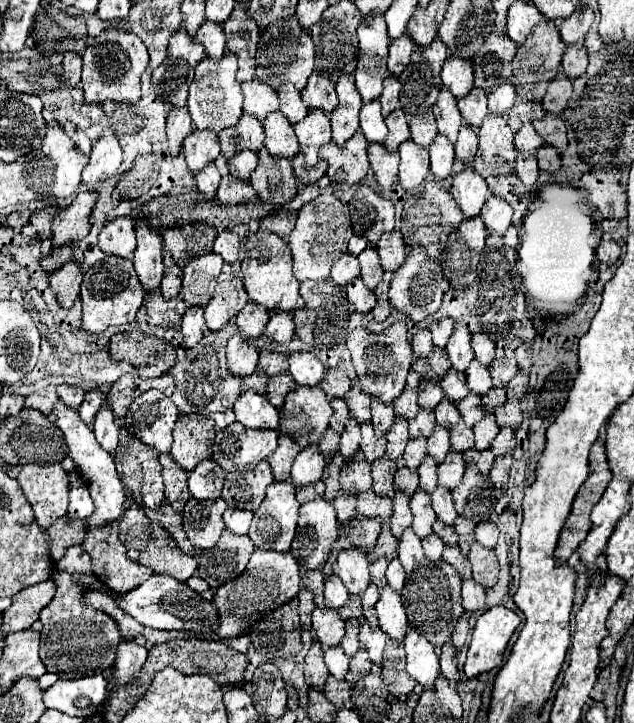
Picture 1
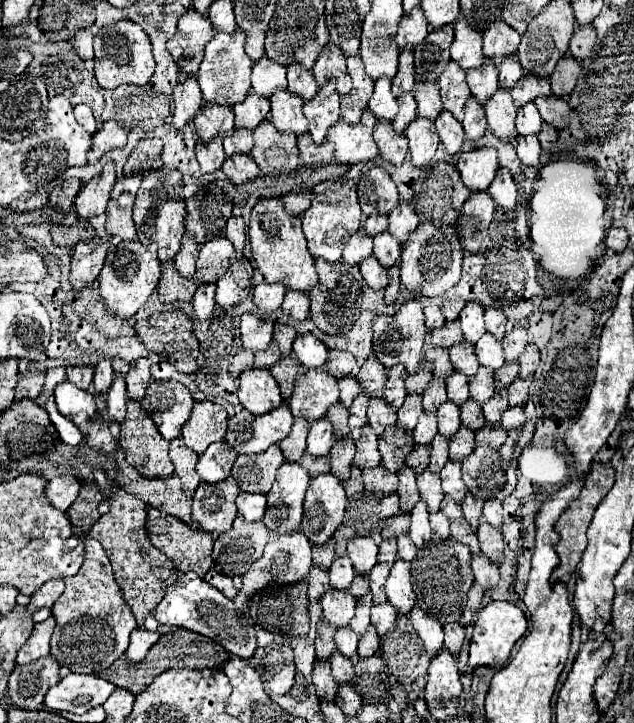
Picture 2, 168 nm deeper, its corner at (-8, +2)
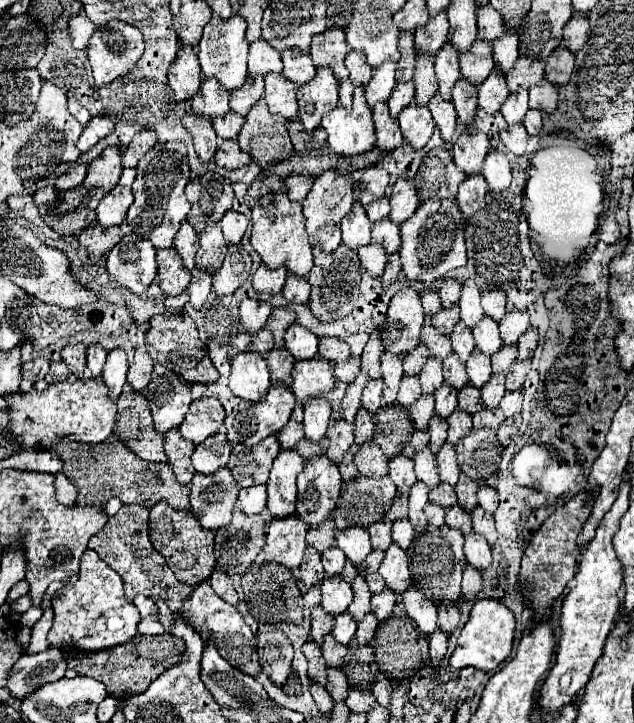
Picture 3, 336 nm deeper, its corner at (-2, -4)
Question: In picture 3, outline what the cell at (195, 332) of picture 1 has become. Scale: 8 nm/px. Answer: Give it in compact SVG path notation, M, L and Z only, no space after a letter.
M193 269L193 279L191 279L191 283L189 283L187 293L189 293L191 305L193 305L195 309L201 309L203 303L205 303L205 299L207 299L207 295L211 293L211 275L205 273L205 271Z

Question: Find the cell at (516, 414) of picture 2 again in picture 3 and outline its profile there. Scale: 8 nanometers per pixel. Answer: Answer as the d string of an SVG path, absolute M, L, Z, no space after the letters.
M513 391L513 393L507 393L499 405L499 409L503 411L503 415L509 419L517 413L521 413L521 403L523 403L523 391Z

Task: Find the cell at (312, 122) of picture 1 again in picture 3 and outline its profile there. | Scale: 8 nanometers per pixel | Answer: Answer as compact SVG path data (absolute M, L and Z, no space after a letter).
M317 69L313 81L297 89L297 101L301 113L299 119L311 135L319 127L321 117L339 105L337 81L331 69Z

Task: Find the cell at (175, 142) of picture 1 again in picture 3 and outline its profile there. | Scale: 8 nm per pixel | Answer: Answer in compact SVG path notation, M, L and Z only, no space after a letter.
M181 47L177 51L177 59L171 63L169 73L169 87L175 91L175 101L187 101L199 91L201 83L201 69L193 47Z

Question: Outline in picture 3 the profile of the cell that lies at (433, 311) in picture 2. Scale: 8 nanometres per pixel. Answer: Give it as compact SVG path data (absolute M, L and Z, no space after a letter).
M423 291L421 303L423 303L423 311L427 317L433 317L441 311L441 301L439 301L437 291Z

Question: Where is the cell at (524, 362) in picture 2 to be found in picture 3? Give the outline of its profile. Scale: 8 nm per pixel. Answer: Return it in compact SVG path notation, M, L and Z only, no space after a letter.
M529 327L529 329L525 331L525 335L523 335L523 337L519 339L519 343L517 343L519 359L521 359L521 361L523 361L523 359L531 359L535 347L537 347L537 329Z

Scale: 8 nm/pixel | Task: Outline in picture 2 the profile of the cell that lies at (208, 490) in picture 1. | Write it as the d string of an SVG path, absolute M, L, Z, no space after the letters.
M225 441L211 443L197 461L197 473L207 483L217 483L231 473L237 453Z

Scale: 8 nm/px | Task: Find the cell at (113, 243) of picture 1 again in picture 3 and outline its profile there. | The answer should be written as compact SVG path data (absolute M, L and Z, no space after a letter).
M123 187L111 189L97 205L97 221L101 227L119 227L125 223L127 209L131 207L133 193Z

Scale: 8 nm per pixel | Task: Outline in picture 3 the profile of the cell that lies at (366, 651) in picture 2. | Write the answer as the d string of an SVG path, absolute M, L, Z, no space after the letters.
M367 613L367 617L357 625L357 635L355 635L357 645L365 645L365 643L369 643L373 639L375 629L377 629L377 623L379 621L375 619L375 615L373 613Z

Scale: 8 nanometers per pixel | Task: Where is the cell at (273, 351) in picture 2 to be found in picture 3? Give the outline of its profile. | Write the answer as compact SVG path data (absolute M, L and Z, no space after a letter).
M265 327L259 335L253 337L249 351L257 353L257 355L267 355L271 349L273 349L273 335L271 335L271 331Z

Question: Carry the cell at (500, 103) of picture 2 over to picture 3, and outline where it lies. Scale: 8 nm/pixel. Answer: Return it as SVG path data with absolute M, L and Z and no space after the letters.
M495 69L483 85L479 85L479 107L491 115L497 115L503 107L503 101L509 97L505 77Z

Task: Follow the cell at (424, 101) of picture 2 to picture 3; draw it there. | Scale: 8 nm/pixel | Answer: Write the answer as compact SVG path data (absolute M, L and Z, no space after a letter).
M417 57L413 83L415 83L415 103L427 105L427 101L431 101L431 97L435 97L437 93L437 77L431 57Z

